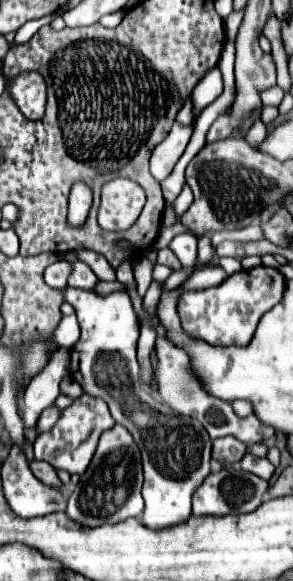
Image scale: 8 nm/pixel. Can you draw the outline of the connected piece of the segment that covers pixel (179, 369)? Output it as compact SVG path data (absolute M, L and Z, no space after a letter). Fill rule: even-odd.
M158 336L156 350L158 350L158 360L160 360L160 366L158 366L158 396L162 398L164 404L168 404L170 408L174 408L176 412L180 412L184 416L192 416L192 418L200 420L202 426L208 430L208 434L212 438L234 436L244 444L254 444L254 442L266 442L266 440L270 440L274 436L274 428L268 426L268 424L258 422L256 416L238 418L232 412L230 404L206 394L206 390L202 388L202 384L198 382L194 372L188 368L186 352L172 346L164 336Z

